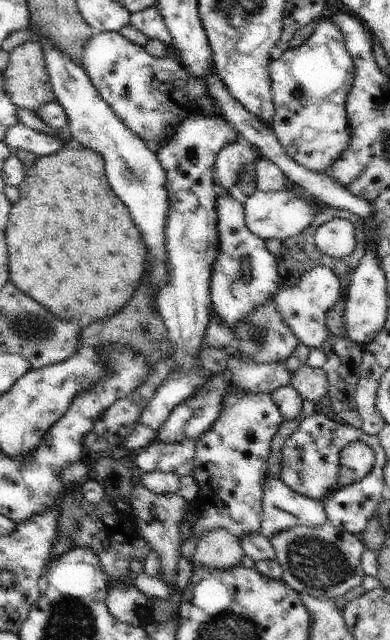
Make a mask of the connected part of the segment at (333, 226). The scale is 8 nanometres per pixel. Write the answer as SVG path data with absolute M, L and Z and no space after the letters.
M335 217L320 225L314 234L314 244L330 257L341 259L355 247L356 229L348 219Z

